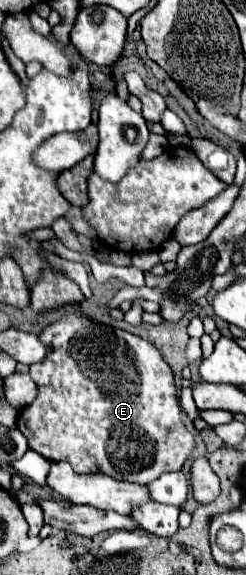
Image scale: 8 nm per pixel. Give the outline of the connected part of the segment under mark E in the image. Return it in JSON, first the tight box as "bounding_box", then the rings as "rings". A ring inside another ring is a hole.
{"bounding_box":[17,310,195,484],"rings":[[[81,310],[77,312],[69,312],[65,314],[61,320],[49,324],[41,334],[39,338],[51,346],[47,358],[41,362],[41,364],[33,364],[29,374],[31,378],[35,380],[35,384],[39,386],[39,394],[37,398],[25,406],[21,412],[19,412],[19,418],[17,418],[17,426],[19,430],[23,432],[23,436],[29,440],[29,448],[39,452],[43,458],[47,460],[63,460],[63,462],[69,462],[73,466],[73,470],[77,474],[97,474],[97,472],[103,472],[103,474],[109,474],[117,480],[123,480],[123,482],[139,482],[139,484],[149,484],[153,480],[157,480],[157,476],[165,474],[165,472],[173,472],[173,470],[181,470],[183,462],[187,460],[187,456],[195,450],[195,438],[193,434],[187,430],[185,422],[183,422],[183,412],[181,412],[181,406],[177,402],[177,392],[175,392],[175,382],[173,382],[173,372],[171,368],[167,366],[167,362],[163,360],[163,356],[159,354],[159,350],[149,342],[149,340],[143,340],[127,330],[121,330],[121,328],[111,328],[109,326],[109,332],[105,332],[107,326],[101,324],[101,322],[95,322],[91,320],[89,316],[85,316]]]}

